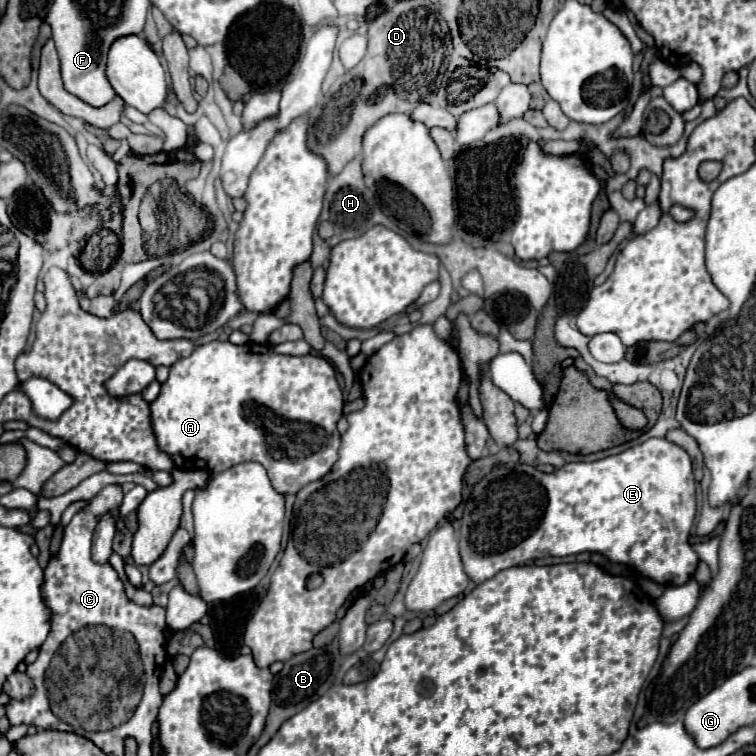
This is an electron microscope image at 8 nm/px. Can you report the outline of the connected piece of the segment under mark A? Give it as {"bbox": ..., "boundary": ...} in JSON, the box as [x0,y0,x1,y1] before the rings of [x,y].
{"bbox":[150,341,344,495],"boundary":[[[210,341],[206,345],[196,347],[190,357],[184,357],[170,367],[170,377],[162,383],[160,395],[150,403],[150,411],[152,411],[152,429],[156,435],[158,449],[164,451],[174,461],[174,467],[204,469],[204,471],[208,469],[212,473],[220,473],[220,471],[226,471],[226,469],[238,465],[238,461],[256,461],[256,463],[264,465],[264,469],[268,471],[268,477],[270,477],[274,489],[278,489],[278,493],[282,493],[282,495],[288,495],[288,493],[298,493],[308,483],[322,479],[336,463],[338,449],[340,449],[340,433],[336,429],[336,423],[342,417],[342,405],[344,405],[344,395],[338,387],[336,371],[324,357],[280,355],[280,353],[274,353],[274,349],[270,345],[260,345],[260,343],[232,345],[230,341]]]}

